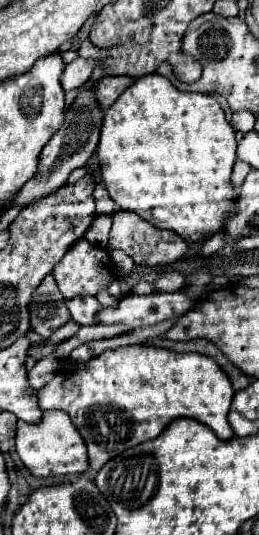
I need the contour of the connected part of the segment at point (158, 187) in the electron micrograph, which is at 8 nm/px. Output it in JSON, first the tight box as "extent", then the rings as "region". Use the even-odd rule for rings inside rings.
{"extent":[96,73,236,241],"region":[[[158,73],[134,79],[114,105],[108,107],[96,155],[102,181],[116,205],[126,211],[136,211],[158,229],[170,229],[190,241],[198,241],[208,233],[220,231],[234,209],[230,173],[236,161],[236,139],[232,125],[224,119],[224,111],[212,95],[182,93]]]}

